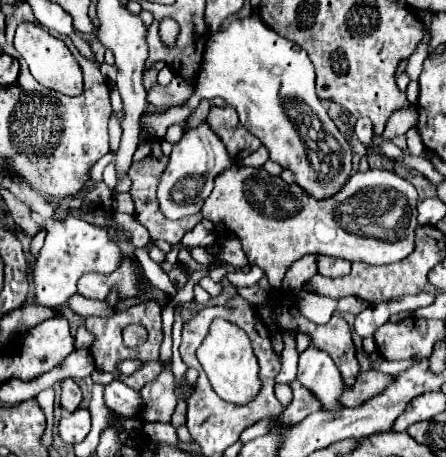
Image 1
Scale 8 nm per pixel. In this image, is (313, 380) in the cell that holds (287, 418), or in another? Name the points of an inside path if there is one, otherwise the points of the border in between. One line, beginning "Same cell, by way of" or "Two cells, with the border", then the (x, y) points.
Two cells, with the border (297, 379), (302, 386), (311, 390), (312, 394), (315, 394), (316, 398), (320, 399), (321, 409)

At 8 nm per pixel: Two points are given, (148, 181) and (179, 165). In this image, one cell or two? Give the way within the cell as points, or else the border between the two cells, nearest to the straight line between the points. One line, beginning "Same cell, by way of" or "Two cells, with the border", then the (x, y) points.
Two cells, with the border (169, 157), (168, 167), (161, 177), (161, 182), (157, 189), (159, 207), (162, 209), (162, 213), (170, 220), (177, 220), (202, 211)

